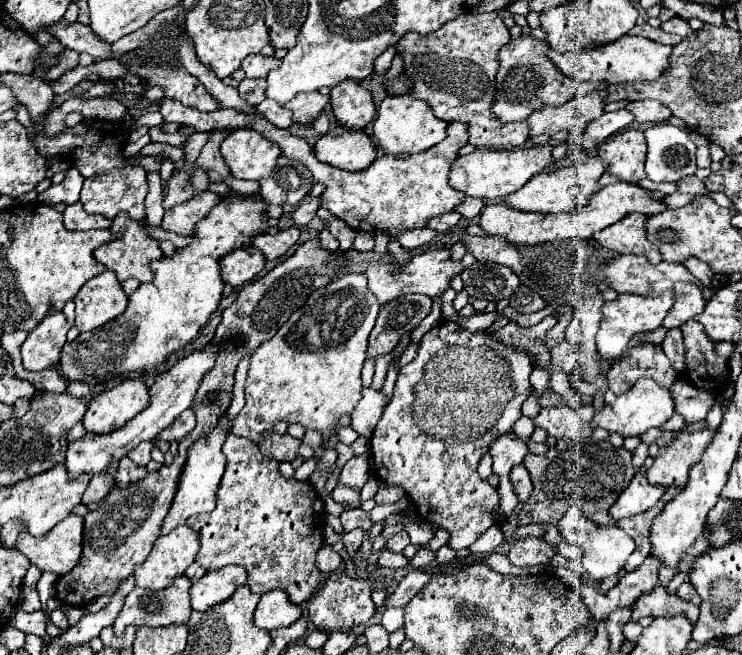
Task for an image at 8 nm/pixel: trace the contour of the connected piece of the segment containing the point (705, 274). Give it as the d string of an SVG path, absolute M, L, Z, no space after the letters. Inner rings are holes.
M687 258L687 260L683 260L683 266L685 266L697 280L701 280L703 284L709 284L709 276L713 276L713 272L711 272L711 268L709 268L705 262L701 262L701 260L697 260L697 258Z

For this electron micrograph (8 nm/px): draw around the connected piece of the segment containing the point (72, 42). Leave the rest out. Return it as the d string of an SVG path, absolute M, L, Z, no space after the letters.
M59 20L49 26L49 34L75 52L87 52L91 56L109 54L109 44L97 44L97 40L93 40L93 30L81 22Z

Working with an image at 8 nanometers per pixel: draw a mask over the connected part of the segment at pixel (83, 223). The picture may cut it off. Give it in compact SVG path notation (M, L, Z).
M81 202L71 204L63 212L63 224L67 230L93 230L93 228L109 228L111 220L105 216L91 216L81 208Z

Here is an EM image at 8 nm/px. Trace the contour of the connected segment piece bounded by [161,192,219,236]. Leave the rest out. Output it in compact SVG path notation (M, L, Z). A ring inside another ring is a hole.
M199 192L185 204L177 204L175 208L165 210L161 228L187 236L195 228L195 224L205 214L209 214L209 210L213 208L213 204L217 204L217 200L219 200L219 194L215 194L215 192Z

